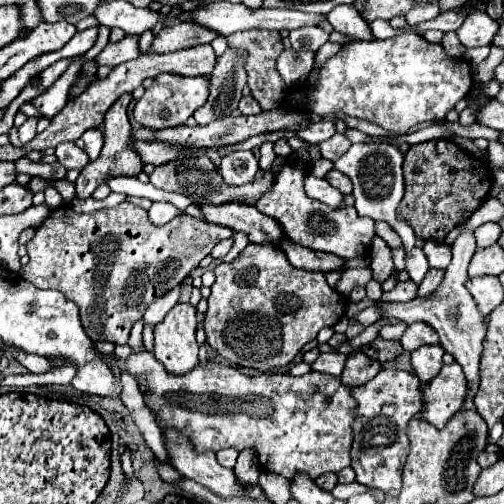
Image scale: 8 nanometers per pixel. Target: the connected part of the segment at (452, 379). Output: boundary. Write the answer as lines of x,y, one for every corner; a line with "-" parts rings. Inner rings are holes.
457,362
443,366
441,372
423,386
423,420
433,424
435,428
443,428
445,422
461,410
465,402
465,392
469,392
469,384
465,384
465,374

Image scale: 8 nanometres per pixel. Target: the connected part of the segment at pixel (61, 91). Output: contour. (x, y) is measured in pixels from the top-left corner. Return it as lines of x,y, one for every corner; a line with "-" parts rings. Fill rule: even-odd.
80,58
75,60
71,66
67,68
67,72
65,72
49,90
45,90
41,96
37,96
37,98
31,100
33,106
35,106
45,118
53,118
59,110
65,108
67,96
69,96
69,88
71,88
71,84
73,84
73,78
75,78
77,70
79,70
82,65
83,61

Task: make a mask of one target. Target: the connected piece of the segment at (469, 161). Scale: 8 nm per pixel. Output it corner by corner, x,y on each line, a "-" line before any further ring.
429,140
409,148
403,162
403,176
405,176
405,196
397,208
397,216
405,220
417,238
421,240
437,240
439,244
445,242
445,236
457,226
457,222
467,220
489,196
493,188
493,172
485,158
475,158
463,148
459,148
451,140

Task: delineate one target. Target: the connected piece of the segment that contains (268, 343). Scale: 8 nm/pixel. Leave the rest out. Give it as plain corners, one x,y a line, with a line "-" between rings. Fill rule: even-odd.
247,244
247,248
229,264
221,262
217,268
215,268
215,284
211,286
211,296
209,296
209,310
205,312
205,332
207,332
207,342
211,344
213,350
217,350
219,356
223,356
225,360
229,360
231,364
235,366
249,366
249,368
255,368
259,372
269,372
273,368
281,368
281,366
287,366
289,362
293,362
293,358
301,352
301,348
309,342
309,340
315,340
319,330
325,328
325,326
335,326
347,312
347,298
341,296
335,288
331,288
325,280
325,274
321,272
307,272
307,270
299,270
299,268
293,268
285,256
285,252
281,252
281,248
277,246
269,246
269,244

